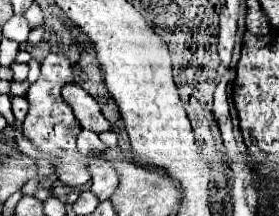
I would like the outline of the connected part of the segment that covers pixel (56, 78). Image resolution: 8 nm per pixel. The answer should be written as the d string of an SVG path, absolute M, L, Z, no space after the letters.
M50 53L46 55L46 59L42 61L42 73L38 77L36 83L30 85L28 91L28 103L30 103L30 111L26 121L22 123L22 129L26 133L26 137L48 157L52 157L56 163L60 159L64 159L64 155L72 155L76 153L76 139L80 133L80 121L76 119L72 107L66 103L66 99L62 97L62 87L74 81L74 73L72 73L72 63L66 55L60 53Z

